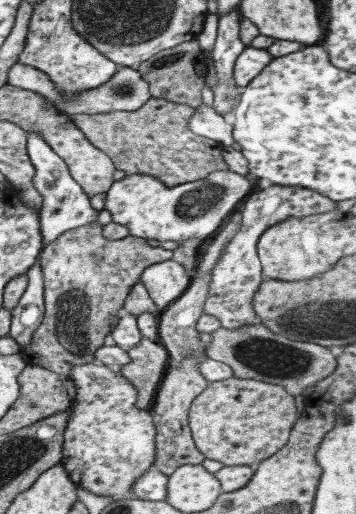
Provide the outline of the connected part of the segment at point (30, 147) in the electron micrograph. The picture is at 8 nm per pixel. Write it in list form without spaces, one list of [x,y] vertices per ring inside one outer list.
[[[32,131],[28,134],[27,152],[32,164],[34,165],[36,174],[33,178],[34,188],[41,194],[43,198],[41,208],[41,251],[35,259],[35,263],[27,270],[27,287],[29,283],[43,283],[43,305],[44,305],[44,279],[41,267],[41,256],[43,250],[48,243],[55,241],[62,233],[71,229],[89,226],[91,222],[98,219],[99,211],[93,209],[90,204],[88,195],[82,190],[82,187],[72,178],[68,165],[58,157],[51,147],[45,143],[40,133]]]

